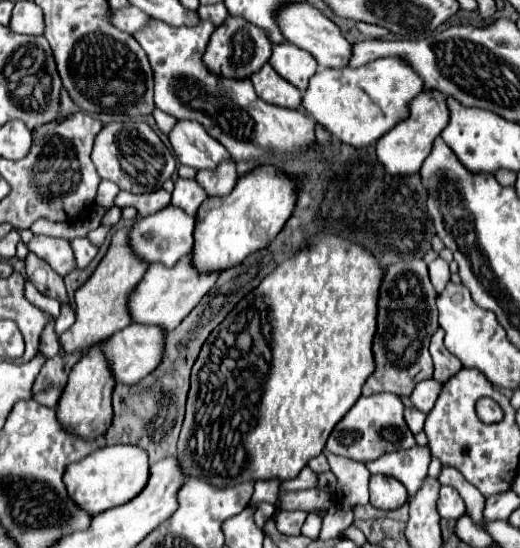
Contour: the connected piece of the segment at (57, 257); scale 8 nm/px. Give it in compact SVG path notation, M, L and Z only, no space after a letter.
M37 235L27 243L29 251L33 251L37 257L47 261L59 275L67 275L69 271L77 269L75 255L71 249L71 243L67 239L55 239L47 235Z

